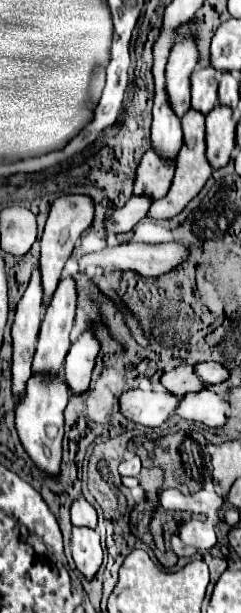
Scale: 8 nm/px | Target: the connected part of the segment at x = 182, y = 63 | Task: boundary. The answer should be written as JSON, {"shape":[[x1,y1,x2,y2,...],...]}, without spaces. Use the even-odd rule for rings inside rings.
{"shape":[[189,33,185,39,181,39,171,55,169,55,169,63,167,63,167,93,173,105,173,111,177,111,177,115,183,115,189,107,191,107,191,73,195,71,195,67,199,65,199,49,197,49,197,35]]}

